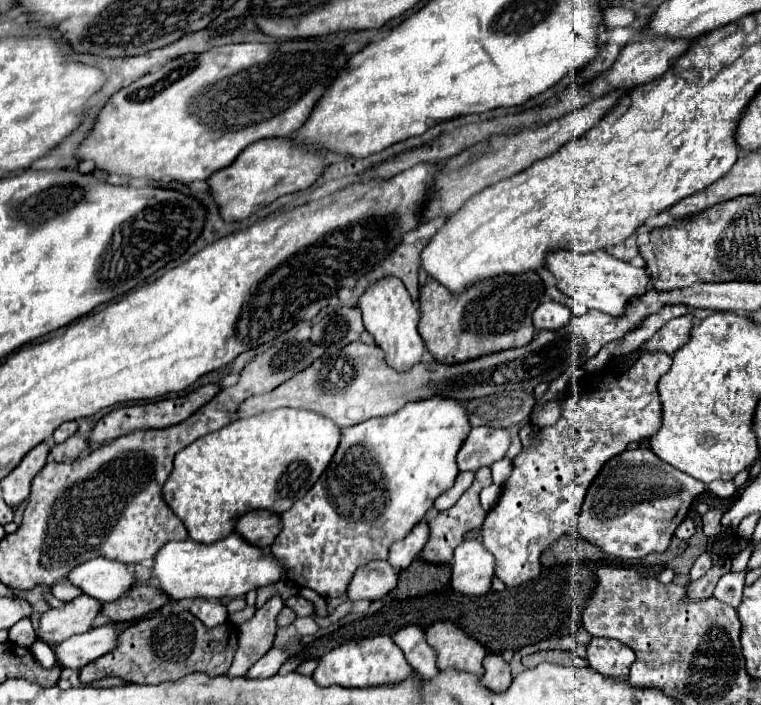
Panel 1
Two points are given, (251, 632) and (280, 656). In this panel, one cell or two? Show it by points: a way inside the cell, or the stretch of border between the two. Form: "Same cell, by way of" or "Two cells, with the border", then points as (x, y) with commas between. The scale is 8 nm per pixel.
Two cells, with the border (245, 676), (245, 673), (272, 647)

